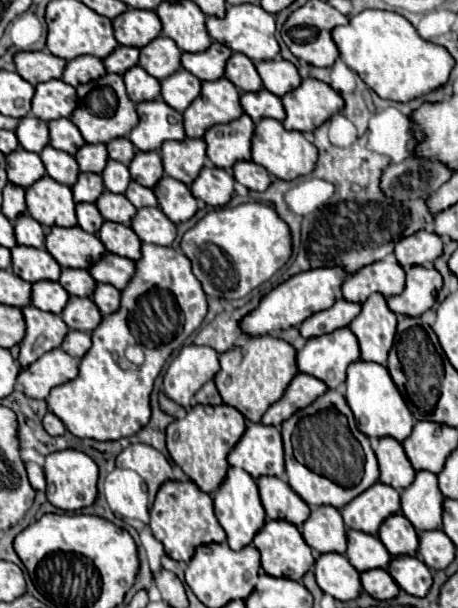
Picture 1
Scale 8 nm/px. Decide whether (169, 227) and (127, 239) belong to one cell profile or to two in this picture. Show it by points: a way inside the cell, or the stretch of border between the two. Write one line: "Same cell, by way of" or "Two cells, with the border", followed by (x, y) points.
Two cells, with the border (130, 225), (131, 228), (134, 230), (134, 233), (138, 235), (139, 240), (142, 240), (143, 243)

